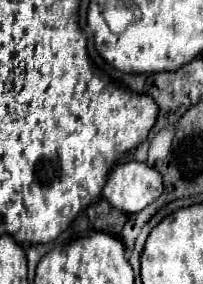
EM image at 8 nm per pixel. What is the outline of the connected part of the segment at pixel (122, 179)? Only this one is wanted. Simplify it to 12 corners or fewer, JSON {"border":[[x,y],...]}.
{"border":[[140,161],[108,175],[104,197],[138,213],[164,191],[160,173]]}

